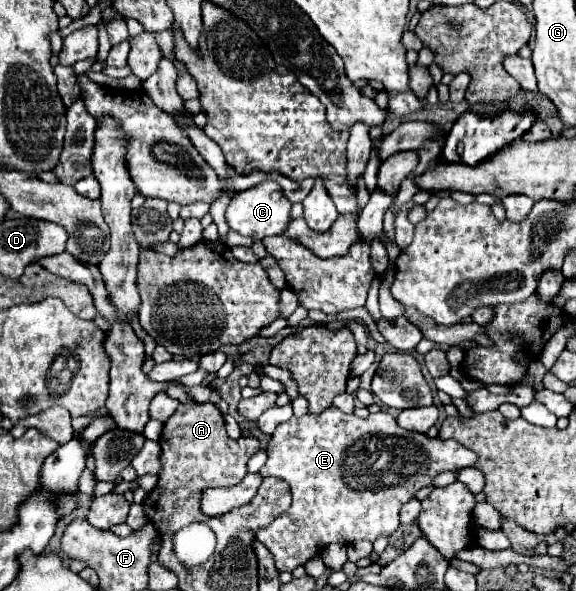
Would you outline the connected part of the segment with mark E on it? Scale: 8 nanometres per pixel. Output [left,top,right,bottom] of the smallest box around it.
[254,406,476,572]

